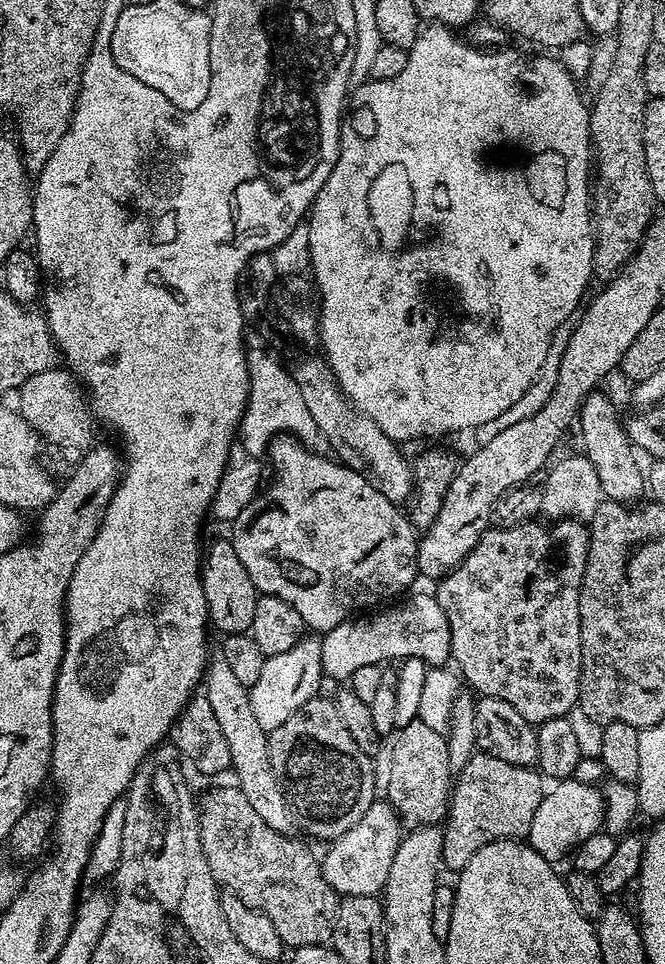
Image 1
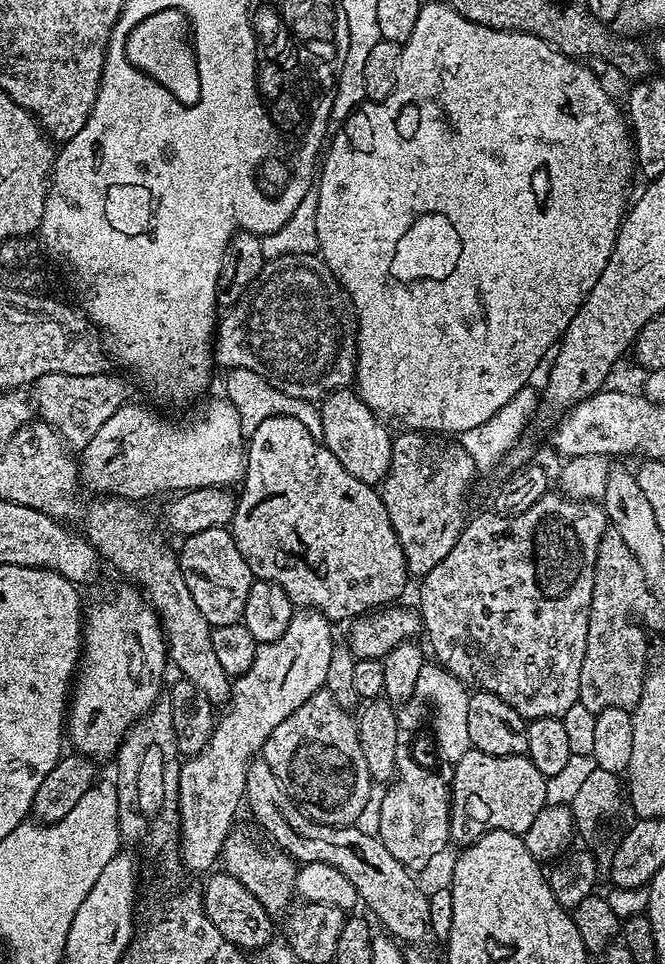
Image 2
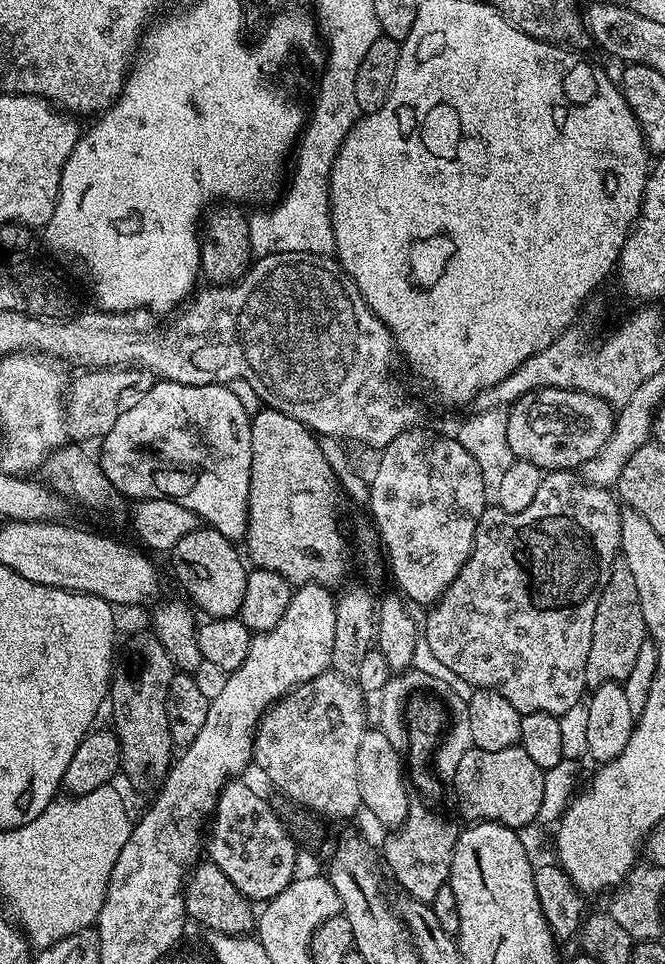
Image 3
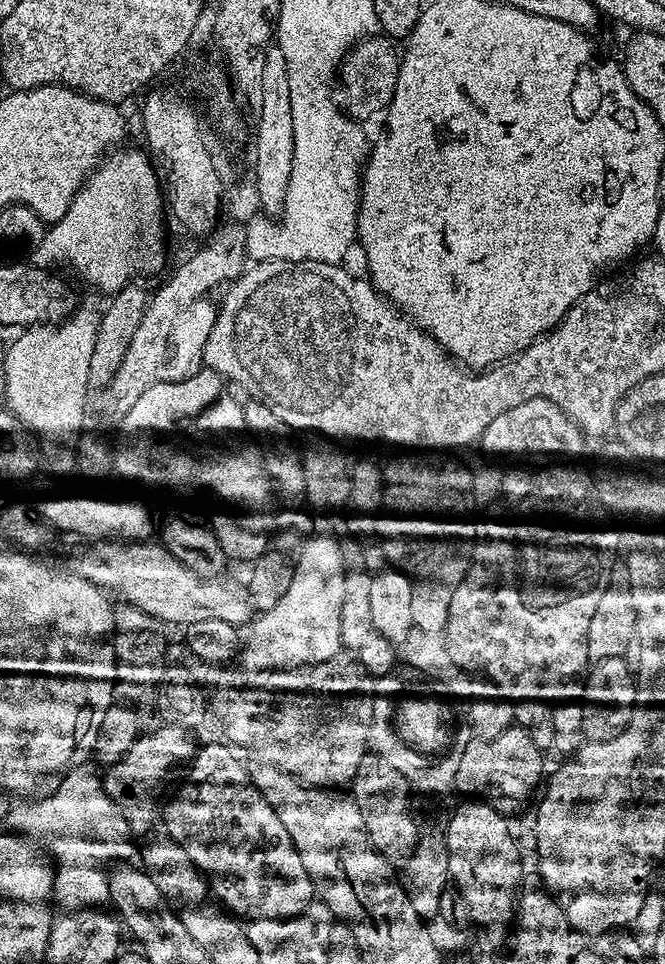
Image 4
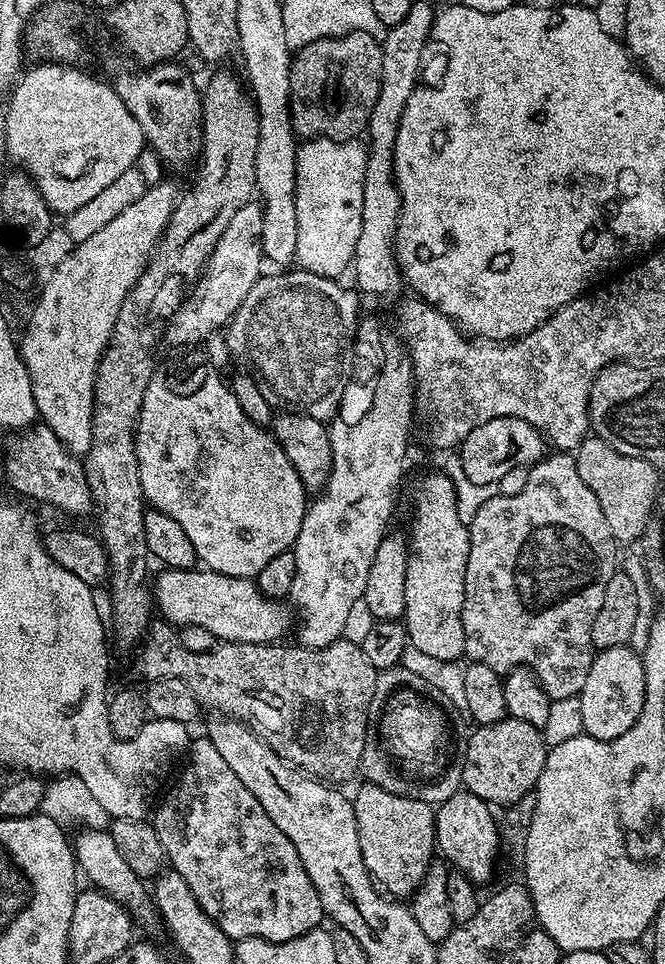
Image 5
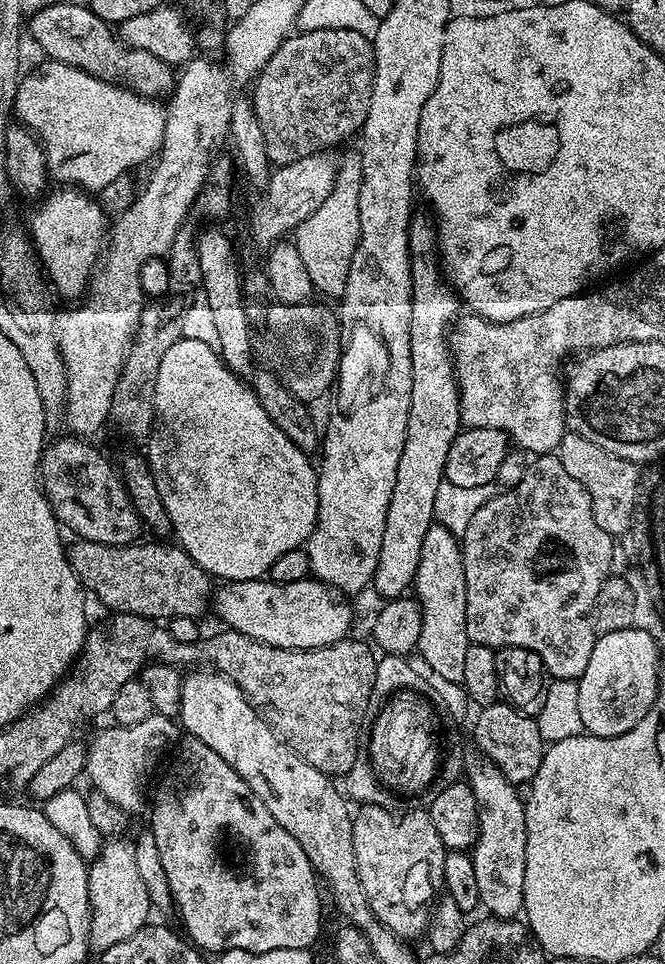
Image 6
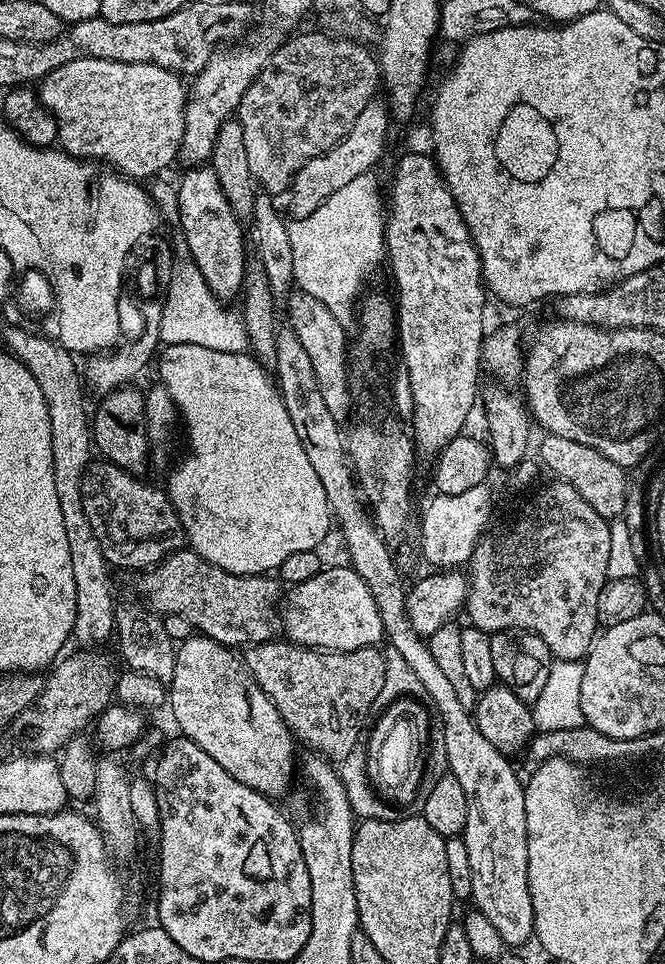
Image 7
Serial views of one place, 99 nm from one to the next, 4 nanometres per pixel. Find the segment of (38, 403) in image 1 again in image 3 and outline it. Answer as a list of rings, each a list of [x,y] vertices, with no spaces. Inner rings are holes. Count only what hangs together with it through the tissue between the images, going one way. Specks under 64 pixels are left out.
[[[98,368],[80,375],[84,376],[78,377],[77,380],[75,377],[69,383],[64,406],[64,421],[68,427],[68,435],[76,442],[102,438],[108,433],[110,426],[114,426],[114,422],[118,422],[118,418],[126,414],[126,410],[130,410],[130,406],[136,405],[144,395],[150,394],[154,383],[153,376],[141,368]]]

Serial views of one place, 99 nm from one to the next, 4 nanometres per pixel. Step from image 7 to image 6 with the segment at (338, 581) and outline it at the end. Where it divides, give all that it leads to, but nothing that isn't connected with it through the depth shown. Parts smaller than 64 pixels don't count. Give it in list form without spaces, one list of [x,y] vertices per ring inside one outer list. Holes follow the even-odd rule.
[[[261,578],[221,583],[210,604],[225,629],[279,648],[321,648],[351,633],[352,608],[343,599],[347,600],[337,589],[315,578],[285,584]]]

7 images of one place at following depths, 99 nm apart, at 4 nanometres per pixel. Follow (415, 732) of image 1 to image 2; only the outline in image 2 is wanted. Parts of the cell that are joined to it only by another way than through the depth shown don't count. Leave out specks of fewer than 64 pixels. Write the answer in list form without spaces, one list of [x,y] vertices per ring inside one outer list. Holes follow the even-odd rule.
[[[401,746],[396,750],[396,774],[387,785],[384,797],[380,800],[380,813],[376,816],[376,828],[380,840],[398,858],[398,862],[405,864],[409,870],[417,870],[423,864],[428,864],[444,847],[450,844],[450,810],[452,809],[452,793],[447,779],[439,776],[439,771],[423,768],[414,762],[411,751]]]

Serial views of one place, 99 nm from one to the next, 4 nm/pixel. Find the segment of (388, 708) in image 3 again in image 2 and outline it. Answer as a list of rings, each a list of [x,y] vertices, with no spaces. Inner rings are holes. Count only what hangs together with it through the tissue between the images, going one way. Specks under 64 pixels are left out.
[[[426,662],[422,671],[418,674],[418,683],[414,686],[414,694],[405,704],[399,705],[396,720],[405,733],[412,734],[428,715],[432,715],[431,731],[436,737],[436,750],[441,761],[444,760],[448,766],[455,766],[458,758],[471,750],[470,729],[466,713],[470,707],[468,701],[470,692],[454,674],[446,671],[442,665],[435,662]]]

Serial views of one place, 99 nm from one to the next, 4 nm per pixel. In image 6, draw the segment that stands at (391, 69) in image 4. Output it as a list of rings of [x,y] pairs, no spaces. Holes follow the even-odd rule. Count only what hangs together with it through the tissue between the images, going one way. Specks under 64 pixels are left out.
[[[358,28],[300,30],[274,50],[250,93],[258,126],[266,134],[269,164],[279,166],[327,153],[364,127],[376,73],[372,41],[364,35]]]

